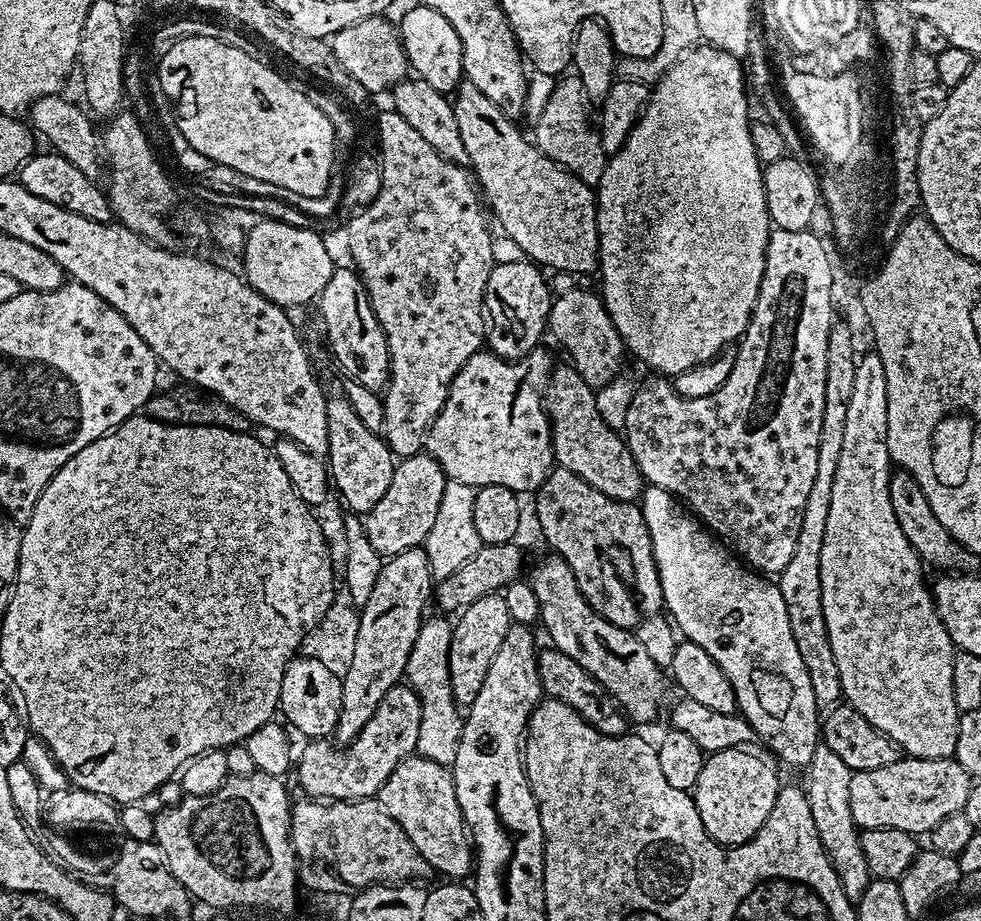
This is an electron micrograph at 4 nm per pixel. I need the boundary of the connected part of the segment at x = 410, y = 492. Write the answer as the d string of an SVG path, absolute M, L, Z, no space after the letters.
M417 454L405 456L394 470L390 490L369 512L363 513L364 529L370 538L370 546L381 558L391 558L411 548L419 548L430 534L438 508L442 506L442 494L446 477L442 466L433 456Z

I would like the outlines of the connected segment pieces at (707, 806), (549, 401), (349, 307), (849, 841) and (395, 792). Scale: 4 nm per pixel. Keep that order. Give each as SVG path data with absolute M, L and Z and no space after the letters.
M727 748L721 752L713 752L704 761L703 772L694 789L696 809L702 818L702 826L706 826L706 834L712 840L725 846L746 844L755 836L760 835L760 827L768 823L770 814L776 805L782 781L776 777L776 772L760 756L755 756L752 750L743 748Z
M557 363L553 367L546 389L546 407L552 421L552 453L559 467L570 470L615 500L641 499L646 481L640 475L625 437L616 428L604 424L602 414L598 414L596 392L571 363Z
M337 267L330 282L326 282L326 286L320 291L320 320L324 323L328 342L337 362L340 363L341 370L349 376L347 379L351 383L366 386L366 390L380 394L387 389L390 375L386 334L374 314L359 272L355 267L347 267Z
M817 746L814 758L807 766L808 784L806 795L810 802L810 814L814 814L814 826L820 835L824 852L838 874L838 882L842 882L842 890L846 898L853 902L859 901L867 891L874 877L868 868L866 854L860 845L861 833L856 827L850 810L850 782L853 770L834 754L834 750Z
M413 754L406 757L398 765L393 776L380 788L378 793L380 805L387 810L392 818L414 842L418 854L427 860L429 869L438 871L444 878L464 878L474 868L474 845L470 839L470 833L464 822L464 815L458 806L456 787L452 781L451 771L445 765L438 762L430 762L425 756Z

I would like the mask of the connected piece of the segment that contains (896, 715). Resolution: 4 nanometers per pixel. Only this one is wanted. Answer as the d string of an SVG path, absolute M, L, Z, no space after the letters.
M874 350L861 355L856 361L854 374L854 390L850 396L850 410L846 412L846 426L842 434L842 454L838 458L838 470L834 474L834 490L830 496L830 518L826 520L826 539L822 542L822 610L826 614L826 630L830 634L830 650L834 650L834 662L838 662L838 674L842 674L843 699L870 726L874 726L882 734L892 739L901 753L917 760L947 760L956 751L956 735L960 730L962 713L954 702L954 670L952 657L954 645L946 630L944 621L933 600L929 585L924 585L925 565L919 554L906 542L906 534L902 534L902 526L898 518L894 518L894 506L890 504L890 478L894 471L892 455L888 452L888 383L886 370L882 366L882 358Z

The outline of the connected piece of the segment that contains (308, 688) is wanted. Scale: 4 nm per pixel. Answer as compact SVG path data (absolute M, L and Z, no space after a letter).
M297 654L288 661L286 670L282 674L282 690L280 691L279 711L301 732L304 738L328 738L335 733L336 724L340 721L342 710L341 677L336 676L329 667L324 666L318 659Z

